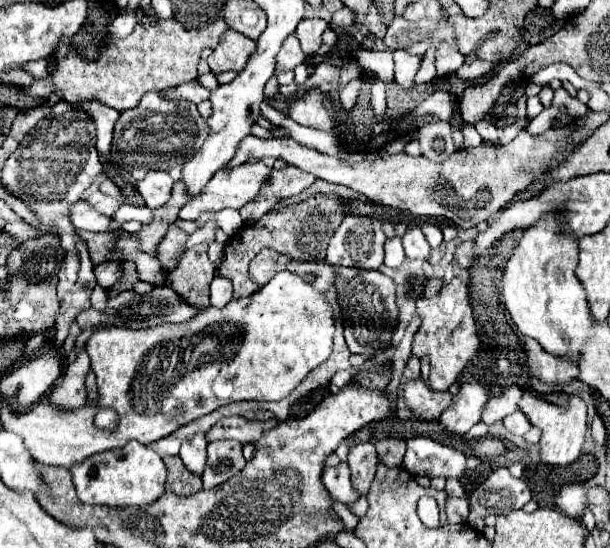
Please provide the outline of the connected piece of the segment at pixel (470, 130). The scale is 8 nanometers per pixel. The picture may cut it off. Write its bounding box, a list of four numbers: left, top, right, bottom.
[459,125,483,149]

